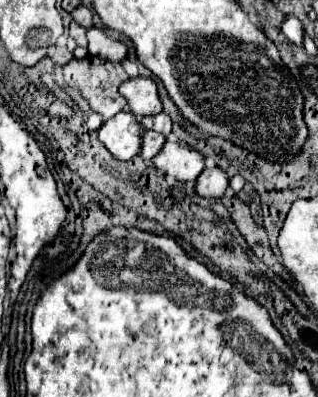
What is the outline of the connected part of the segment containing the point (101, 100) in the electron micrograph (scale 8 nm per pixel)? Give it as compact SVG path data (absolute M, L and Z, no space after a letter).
M87 55L85 59L71 59L65 67L63 67L63 77L65 77L65 83L73 89L79 89L81 95L87 99L87 103L91 105L93 111L97 111L103 119L111 119L115 117L119 111L125 109L125 99L119 95L117 87L127 81L127 73L123 71L121 63L111 63L111 61L105 61L101 57L91 57Z

